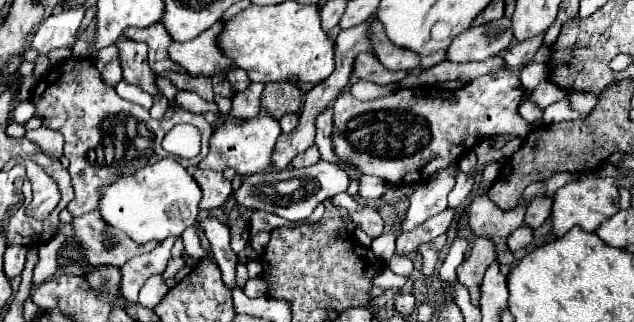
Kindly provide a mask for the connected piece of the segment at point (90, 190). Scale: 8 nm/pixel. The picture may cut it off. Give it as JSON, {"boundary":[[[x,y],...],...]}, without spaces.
{"boundary":[[[66,60],[54,66],[34,88],[34,96],[30,96],[36,106],[34,116],[42,120],[46,128],[58,130],[64,136],[64,156],[70,160],[70,176],[74,188],[74,200],[68,204],[68,212],[72,216],[82,216],[94,212],[100,194],[98,188],[108,184],[120,176],[128,176],[138,168],[150,164],[150,160],[162,160],[170,154],[162,148],[162,138],[176,124],[192,124],[202,132],[202,152],[196,158],[178,158],[182,166],[196,166],[208,154],[208,140],[214,128],[204,120],[204,116],[186,112],[176,106],[176,114],[172,120],[154,120],[148,110],[142,106],[128,102],[116,94],[114,88],[106,86],[100,78],[92,60]]]}

